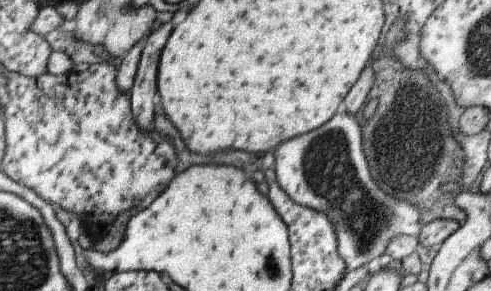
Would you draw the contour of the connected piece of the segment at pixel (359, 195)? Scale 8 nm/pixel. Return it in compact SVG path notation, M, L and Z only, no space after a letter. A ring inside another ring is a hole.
M341 108L325 124L301 136L281 142L274 150L276 179L283 192L297 204L325 212L337 234L337 252L345 260L346 273L367 266L386 252L385 248L393 236L399 234L417 237L422 226L419 211L405 200L395 200L385 194L371 176L369 164L364 153L362 132L355 115Z

